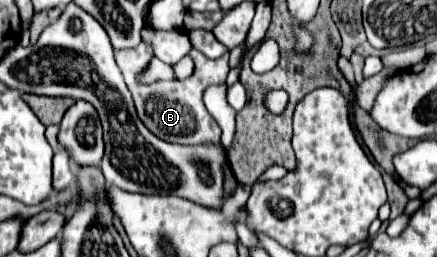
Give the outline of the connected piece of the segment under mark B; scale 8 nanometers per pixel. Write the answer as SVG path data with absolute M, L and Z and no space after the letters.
M141 43L137 51L117 51L115 63L119 65L125 77L125 83L133 95L139 119L153 135L177 145L213 145L221 139L221 127L205 109L203 91L209 85L225 83L227 73L229 73L229 63L227 63L229 55L221 55L219 59L205 59L205 55L201 53L191 53L191 57L195 61L195 71L191 77L183 81L157 81L147 87L135 81L135 75L143 71L143 67L147 67L147 63L151 61L149 47L145 47L145 43Z

